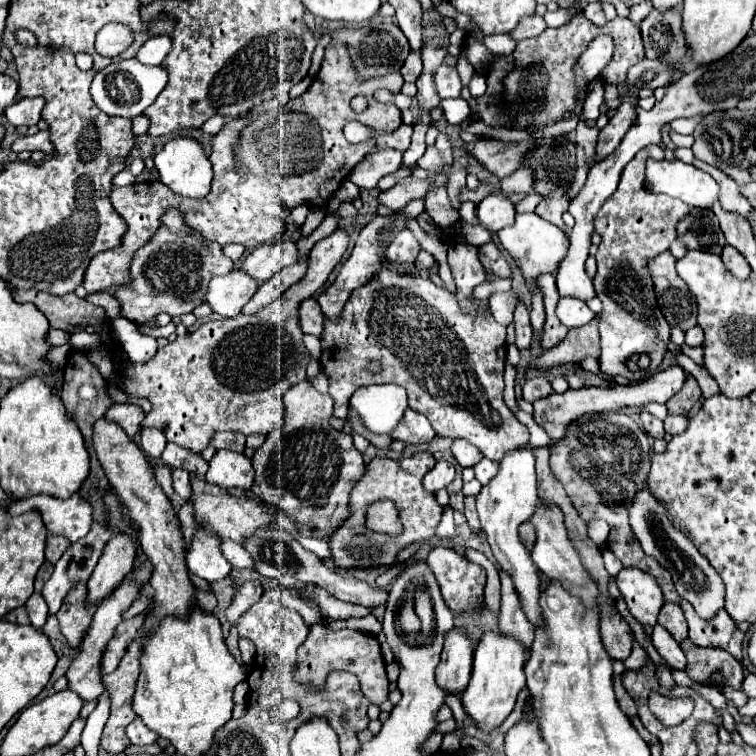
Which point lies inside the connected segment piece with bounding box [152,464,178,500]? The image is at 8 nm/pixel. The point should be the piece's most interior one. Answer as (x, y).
(163, 474)

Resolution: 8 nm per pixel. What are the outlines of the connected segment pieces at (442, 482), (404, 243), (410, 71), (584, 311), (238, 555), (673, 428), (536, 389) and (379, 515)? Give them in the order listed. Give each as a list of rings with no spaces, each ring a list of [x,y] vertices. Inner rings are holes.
[[[436,462],[436,466],[424,476],[424,488],[430,492],[438,492],[446,488],[454,480],[454,464],[450,462]]]
[[[409,229],[403,230],[392,240],[388,246],[388,260],[400,262],[413,262],[417,258],[421,246]]]
[[[416,52],[408,54],[408,58],[406,58],[406,62],[404,62],[404,66],[402,66],[400,72],[402,72],[402,76],[404,76],[406,82],[416,82],[416,78],[418,78],[420,72],[422,72],[420,54],[416,54]]]
[[[560,298],[558,308],[556,308],[556,316],[560,318],[560,322],[564,326],[574,328],[574,326],[588,324],[596,314],[582,300],[576,300],[576,298]]]
[[[224,540],[222,544],[224,548],[224,556],[226,560],[234,566],[234,568],[248,568],[248,570],[254,570],[254,558],[250,556],[250,552],[246,548],[242,548],[240,544],[236,546],[232,540]]]
[[[690,410],[686,416],[668,416],[664,420],[664,426],[666,426],[666,432],[670,436],[678,434],[678,432],[684,432],[686,430],[686,424],[688,424],[688,418],[694,414],[694,410]]]
[[[534,376],[534,378],[526,380],[522,392],[524,392],[524,400],[534,402],[534,400],[538,400],[538,398],[548,396],[548,394],[552,392],[552,386],[550,386],[548,378],[544,378],[544,376]]]
[[[380,500],[368,510],[368,526],[372,530],[380,530],[386,534],[398,534],[400,532],[400,522],[396,508],[390,500]]]

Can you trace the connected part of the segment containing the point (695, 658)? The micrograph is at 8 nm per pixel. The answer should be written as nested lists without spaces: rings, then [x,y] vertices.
[[[686,638],[680,646],[682,646],[686,660],[688,660],[686,674],[692,676],[696,682],[708,684],[710,676],[714,672],[720,672],[730,686],[734,686],[734,688],[742,686],[742,680],[744,680],[742,664],[732,654],[718,650],[718,648],[696,646],[690,642],[690,638]]]

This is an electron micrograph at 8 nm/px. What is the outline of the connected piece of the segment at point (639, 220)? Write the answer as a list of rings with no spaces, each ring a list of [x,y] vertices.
[[[660,146],[644,148],[626,164],[618,190],[602,204],[594,216],[594,228],[602,236],[596,252],[598,272],[594,276],[594,290],[602,302],[600,312],[600,370],[610,376],[626,376],[632,382],[644,380],[656,372],[670,344],[670,324],[666,322],[650,280],[648,262],[652,256],[668,250],[676,240],[676,224],[690,212],[682,200],[646,192],[644,174],[646,160],[662,160]]]

